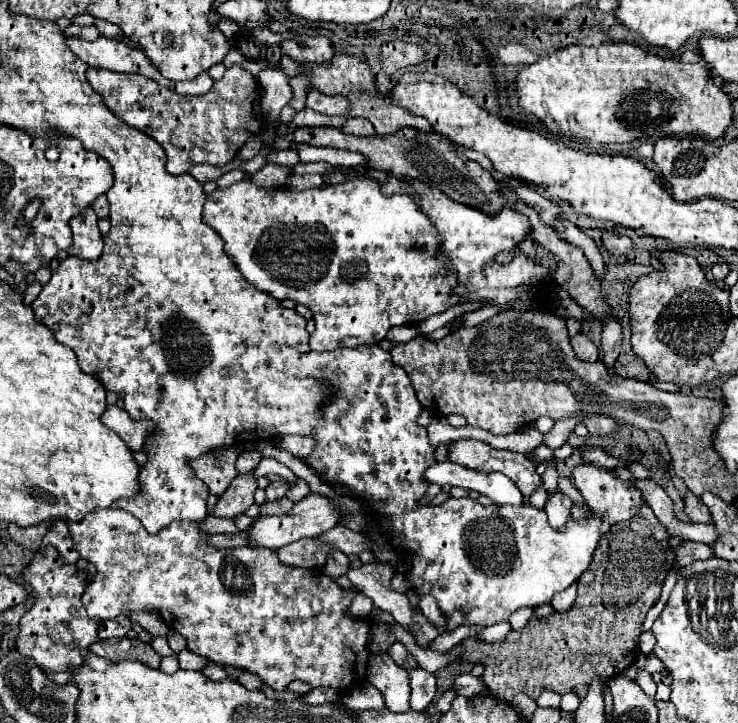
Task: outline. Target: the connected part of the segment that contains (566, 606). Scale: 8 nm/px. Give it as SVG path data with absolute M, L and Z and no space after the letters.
M573 585L573 587L567 587L563 593L557 593L557 595L553 597L553 603L551 603L551 605L553 605L553 609L555 609L557 613L563 613L563 611L569 611L569 609L571 609L575 597L577 597L577 587Z

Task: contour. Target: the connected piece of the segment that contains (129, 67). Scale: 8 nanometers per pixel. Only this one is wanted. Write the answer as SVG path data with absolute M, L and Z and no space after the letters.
M69 37L67 45L89 67L101 67L117 73L153 75L153 65L149 65L149 61L143 59L143 53L137 49L131 49L121 41L99 37L97 41L89 43L83 39Z

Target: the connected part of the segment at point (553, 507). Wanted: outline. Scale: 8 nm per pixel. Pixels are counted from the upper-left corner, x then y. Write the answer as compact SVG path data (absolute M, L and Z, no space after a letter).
M561 491L555 493L553 497L549 497L547 501L547 507L545 507L545 513L549 517L549 525L557 531L561 531L565 527L565 523L571 519L571 507L573 507L573 501L563 495Z

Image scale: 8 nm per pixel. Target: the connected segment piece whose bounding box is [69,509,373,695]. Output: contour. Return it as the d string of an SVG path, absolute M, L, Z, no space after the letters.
M97 509L85 515L83 521L79 523L69 523L69 531L75 537L73 545L75 551L81 555L81 559L87 559L97 567L97 575L87 583L87 589L83 593L83 605L91 617L97 619L113 619L121 613L127 611L149 611L155 609L161 613L163 621L181 633L187 639L187 649L203 655L207 659L213 659L217 665L233 665L233 667L243 667L247 671L257 673L271 689L283 691L291 681L299 679L311 687L331 687L341 695L347 695L355 687L361 687L365 681L365 671L367 671L367 657L369 653L369 643L371 639L371 619L357 619L349 613L349 605L353 603L357 591L355 589L341 589L335 581L331 581L325 575L319 575L317 571L305 571L303 567L285 567L283 563L277 561L275 551L269 551L265 547L237 547L237 549L213 549L205 543L207 535L197 529L199 523L193 521L173 521L169 527L163 527L159 533L151 535L145 531L145 527L139 523L139 519L133 519L131 513L121 511L121 509Z

